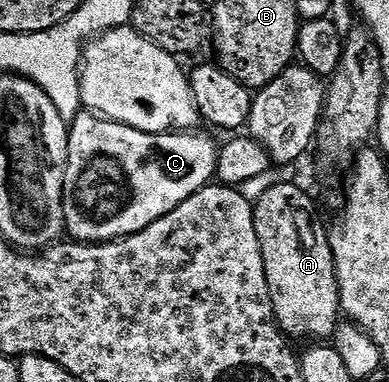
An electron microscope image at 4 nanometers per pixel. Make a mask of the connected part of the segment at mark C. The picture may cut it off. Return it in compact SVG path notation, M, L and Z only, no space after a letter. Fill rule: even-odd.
M84 108L67 132L66 233L77 242L113 242L161 220L216 177L217 142L199 132L150 134Z

